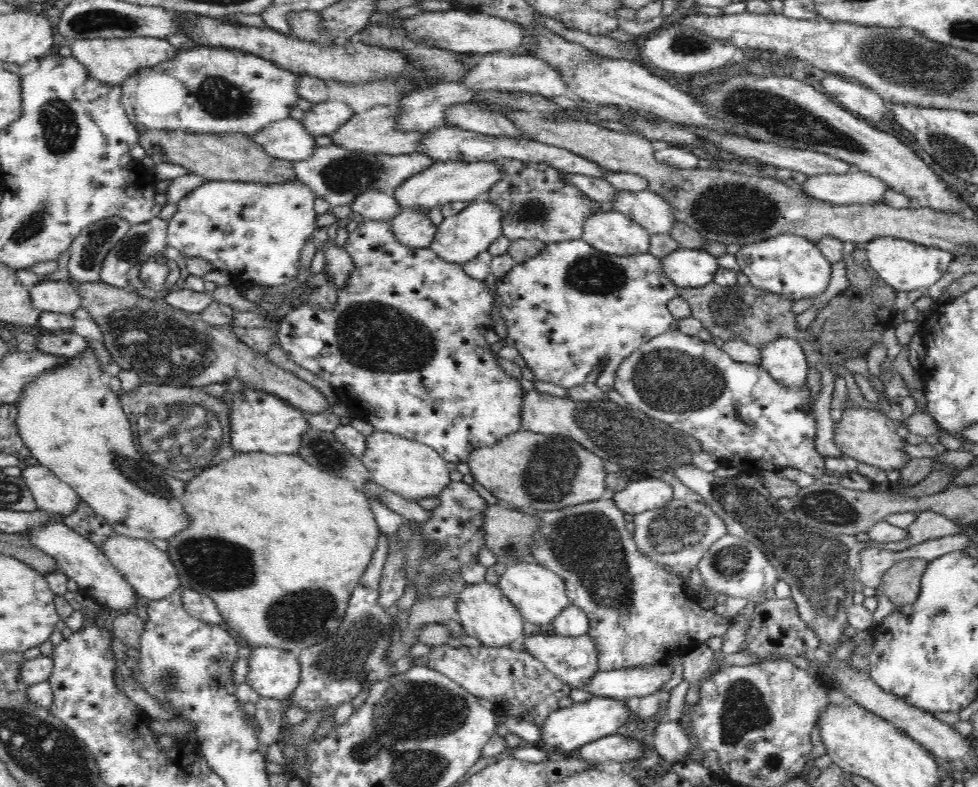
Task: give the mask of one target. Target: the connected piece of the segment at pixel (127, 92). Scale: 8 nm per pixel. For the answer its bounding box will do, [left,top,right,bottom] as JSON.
[121,45,305,137]

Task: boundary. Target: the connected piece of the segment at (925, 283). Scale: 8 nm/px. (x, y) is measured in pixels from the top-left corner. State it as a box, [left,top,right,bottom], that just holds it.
[865,237,955,292]

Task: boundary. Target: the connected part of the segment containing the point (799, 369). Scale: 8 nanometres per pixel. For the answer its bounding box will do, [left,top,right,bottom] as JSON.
[761,338,808,388]

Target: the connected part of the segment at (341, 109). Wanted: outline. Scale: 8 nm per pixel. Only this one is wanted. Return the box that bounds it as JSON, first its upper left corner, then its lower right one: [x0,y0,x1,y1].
[302,100,354,137]

